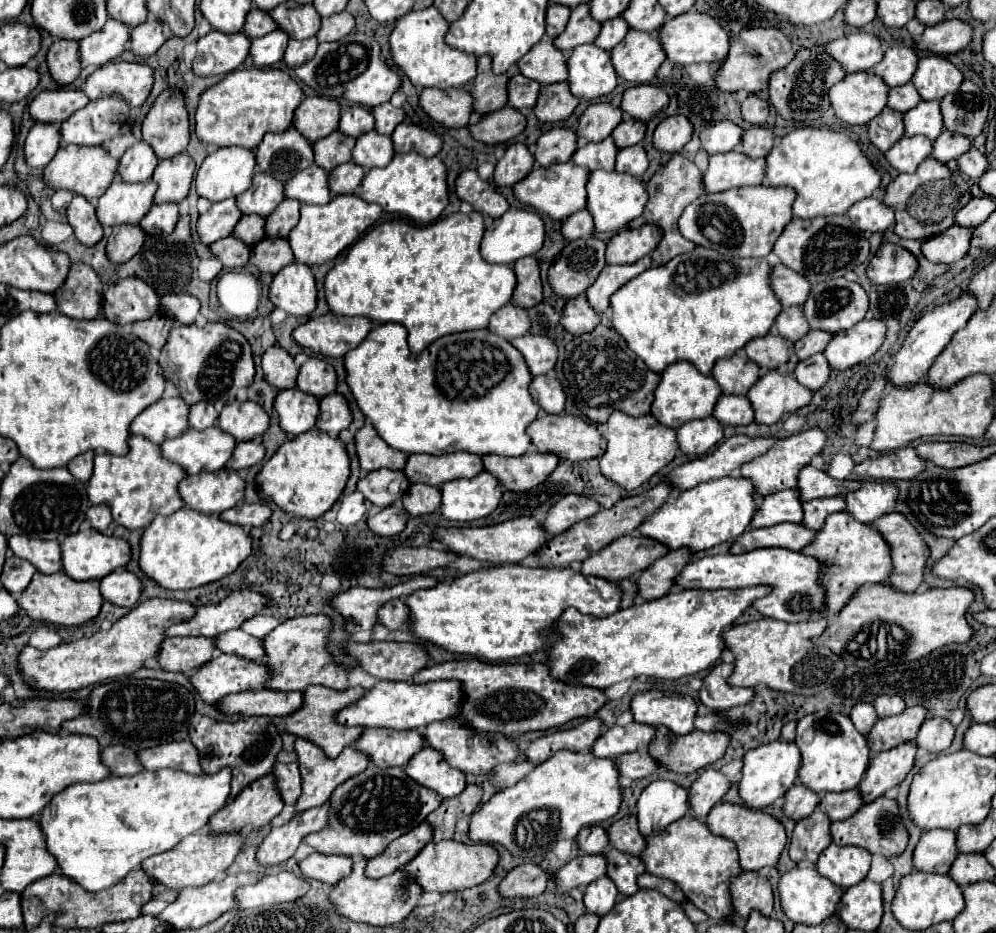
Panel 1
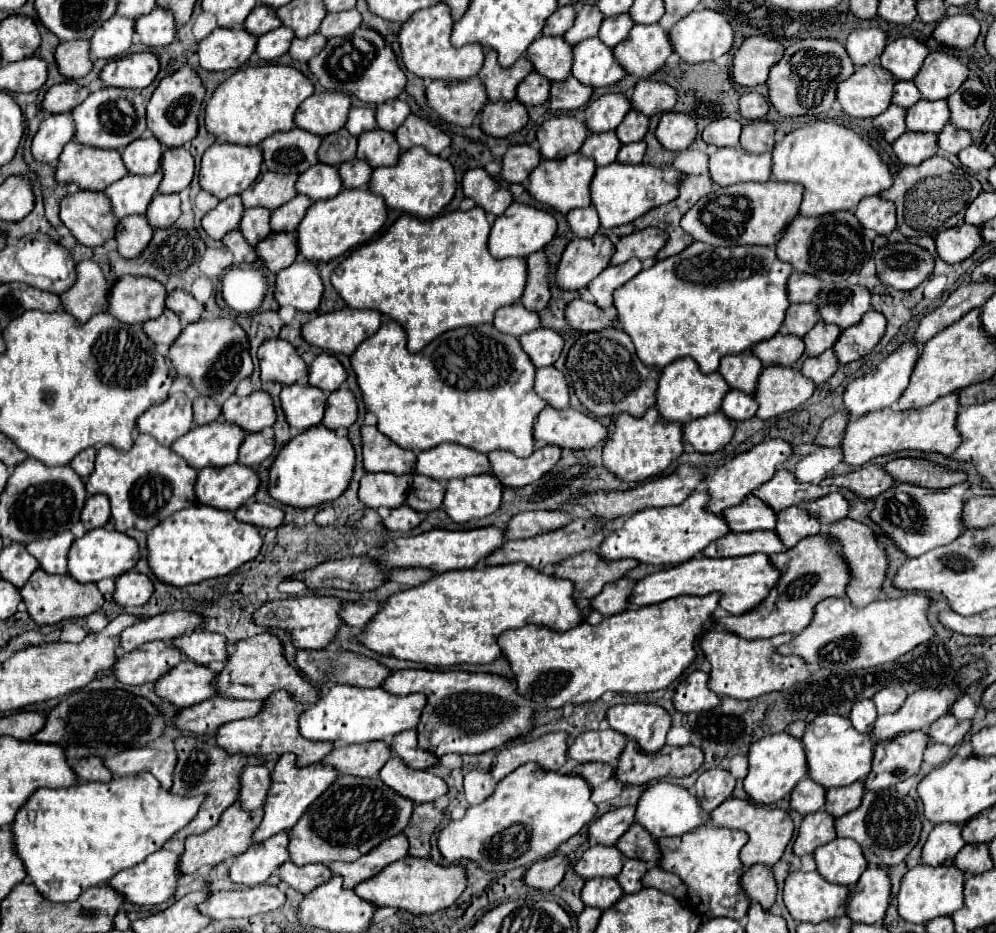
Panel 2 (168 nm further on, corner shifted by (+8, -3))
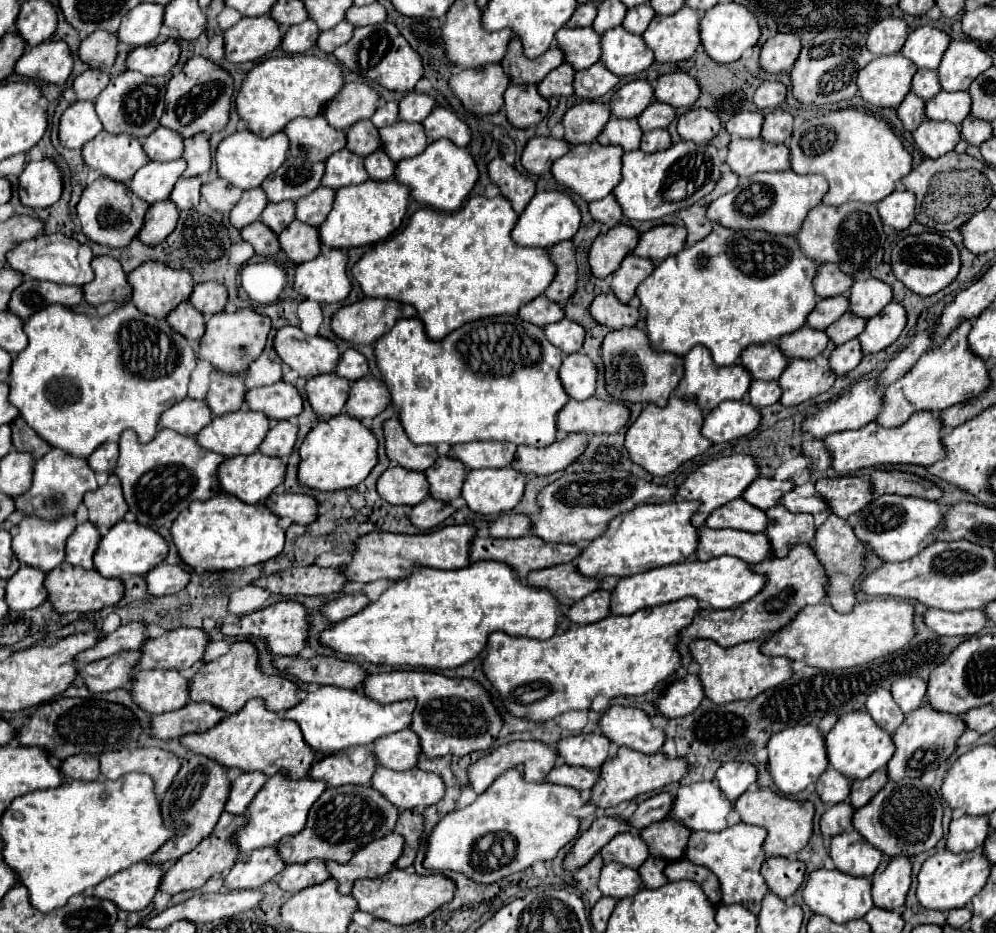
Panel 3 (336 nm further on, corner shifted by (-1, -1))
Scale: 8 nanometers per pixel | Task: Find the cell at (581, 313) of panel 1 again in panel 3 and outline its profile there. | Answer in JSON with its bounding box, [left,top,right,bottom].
[589,291,639,329]

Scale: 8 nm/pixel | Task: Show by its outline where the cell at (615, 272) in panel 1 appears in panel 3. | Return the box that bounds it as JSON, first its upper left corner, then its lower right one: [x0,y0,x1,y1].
[611,255,655,303]

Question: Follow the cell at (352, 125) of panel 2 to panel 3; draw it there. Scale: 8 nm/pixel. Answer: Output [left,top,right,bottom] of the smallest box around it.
[371,101,399,127]

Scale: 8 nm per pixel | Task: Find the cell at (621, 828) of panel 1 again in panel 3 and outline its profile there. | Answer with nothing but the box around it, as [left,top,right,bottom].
[641,819,693,861]

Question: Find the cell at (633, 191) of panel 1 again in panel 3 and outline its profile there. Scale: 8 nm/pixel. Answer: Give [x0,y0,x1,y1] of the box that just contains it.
[613,141,723,219]

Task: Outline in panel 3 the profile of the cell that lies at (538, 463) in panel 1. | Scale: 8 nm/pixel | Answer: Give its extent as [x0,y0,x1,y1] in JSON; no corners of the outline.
[513,435,587,475]

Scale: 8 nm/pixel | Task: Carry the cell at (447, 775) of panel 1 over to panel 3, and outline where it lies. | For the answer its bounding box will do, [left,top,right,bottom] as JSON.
[369,765,445,811]

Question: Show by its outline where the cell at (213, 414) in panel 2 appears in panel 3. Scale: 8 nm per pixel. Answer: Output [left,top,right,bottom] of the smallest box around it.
[207,369,245,415]

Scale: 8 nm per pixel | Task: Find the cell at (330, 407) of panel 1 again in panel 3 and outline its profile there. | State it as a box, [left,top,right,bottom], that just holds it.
[345,377,391,419]

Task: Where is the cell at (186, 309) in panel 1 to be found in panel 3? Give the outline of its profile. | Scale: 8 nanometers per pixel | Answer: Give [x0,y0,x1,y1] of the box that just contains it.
[189,281,227,317]

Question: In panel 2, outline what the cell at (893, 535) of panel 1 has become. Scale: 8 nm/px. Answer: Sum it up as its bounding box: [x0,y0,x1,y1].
[824,519,888,607]

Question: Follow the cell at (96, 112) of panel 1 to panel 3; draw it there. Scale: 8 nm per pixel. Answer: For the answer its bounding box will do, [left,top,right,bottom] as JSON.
[95,71,167,139]

